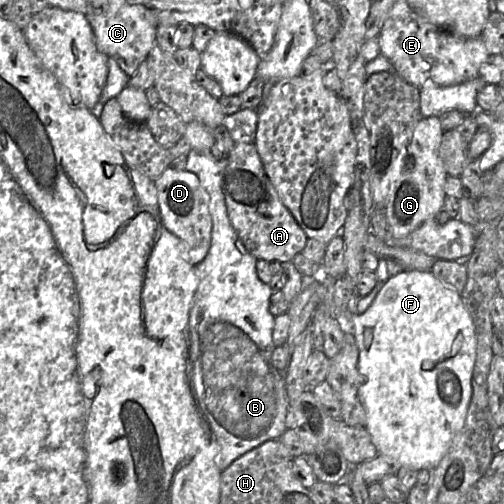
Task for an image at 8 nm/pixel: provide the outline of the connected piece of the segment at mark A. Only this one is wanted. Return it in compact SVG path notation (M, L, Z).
M235 143L226 158L222 191L231 225L244 249L257 260L287 263L303 251L308 236L281 202L253 143Z

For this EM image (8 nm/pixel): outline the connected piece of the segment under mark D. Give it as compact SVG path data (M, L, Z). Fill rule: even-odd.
M171 167L155 180L155 186L163 226L184 243L187 259L197 266L207 255L211 244L212 218L208 193L194 173Z

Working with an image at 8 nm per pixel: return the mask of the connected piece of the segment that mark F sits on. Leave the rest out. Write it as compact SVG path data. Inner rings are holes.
M403 270L392 275L385 282L378 282L381 288L368 309L351 317L350 329L359 350L358 357L358 397L366 412L366 425L379 455L390 460L394 467L415 470L433 470L447 452L450 443L464 425L472 395L472 375L476 361L476 334L471 315L466 309L460 293L437 279L431 271Z

